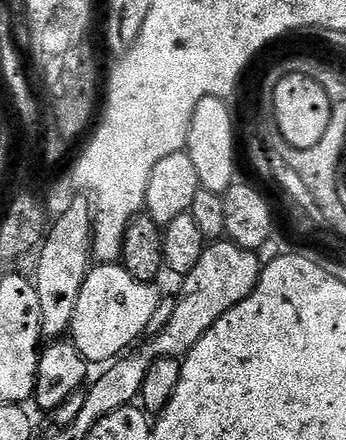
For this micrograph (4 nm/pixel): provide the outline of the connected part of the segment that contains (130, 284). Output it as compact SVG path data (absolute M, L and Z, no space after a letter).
M100 262L97 265L80 283L66 332L69 337L72 335L70 343L77 355L89 365L104 366L123 357L136 338L148 330L162 297L158 289L151 288L151 283L142 283L128 276L119 263Z

